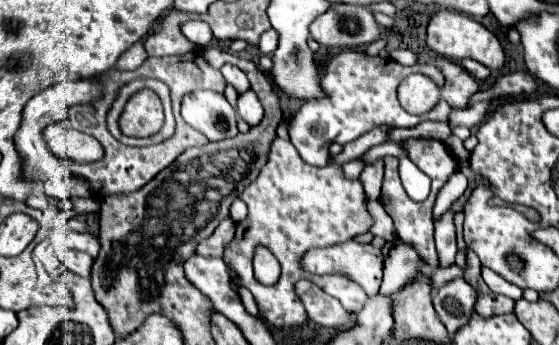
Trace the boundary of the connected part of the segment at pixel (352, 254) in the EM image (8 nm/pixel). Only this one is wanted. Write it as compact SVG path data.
M354 239L344 241L344 243L336 243L336 245L330 245L330 247L322 247L322 249L308 249L303 256L302 263L306 271L316 275L348 273L352 279L358 281L358 285L362 285L366 295L378 293L380 285L382 285L380 249L376 249L374 245L356 243Z

